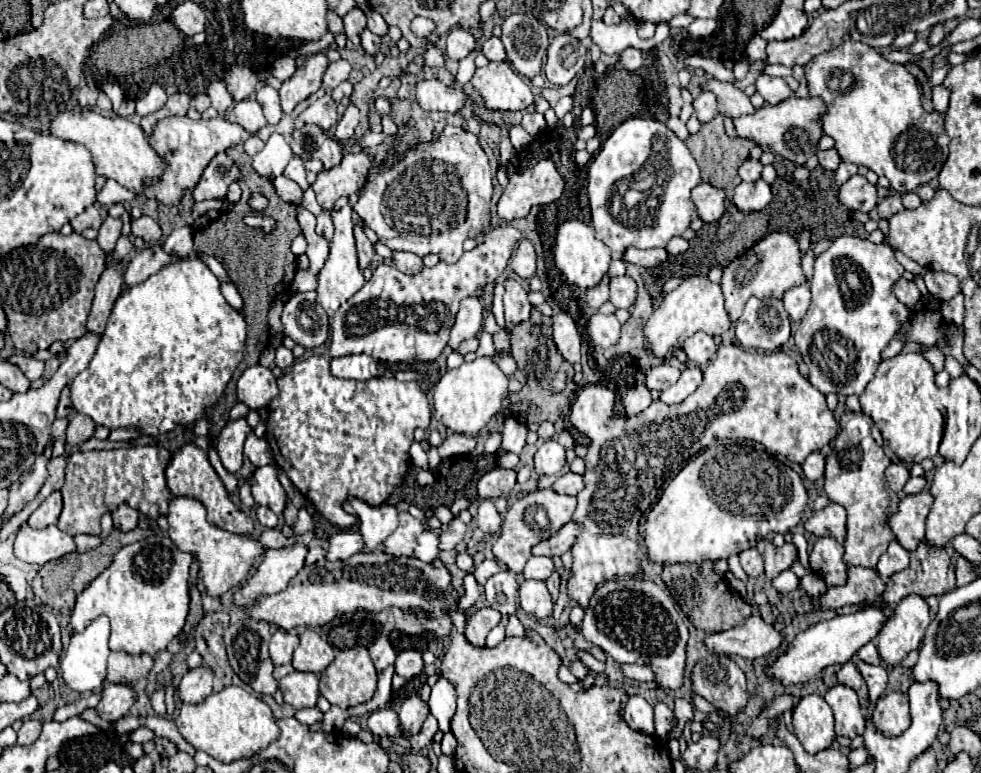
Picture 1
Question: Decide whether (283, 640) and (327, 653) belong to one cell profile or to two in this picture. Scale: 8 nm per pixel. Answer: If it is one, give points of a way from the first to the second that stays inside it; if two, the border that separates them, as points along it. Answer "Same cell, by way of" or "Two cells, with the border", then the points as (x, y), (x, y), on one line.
Two cells, with the border (292, 663), (294, 651), (296, 650), (296, 647), (298, 647), (299, 645), (299, 633)

